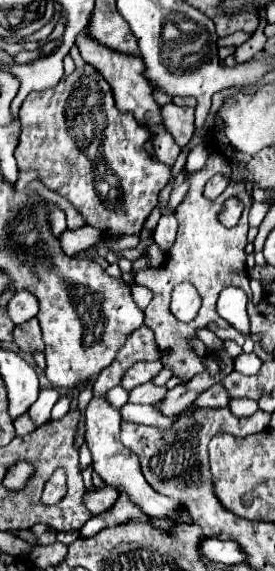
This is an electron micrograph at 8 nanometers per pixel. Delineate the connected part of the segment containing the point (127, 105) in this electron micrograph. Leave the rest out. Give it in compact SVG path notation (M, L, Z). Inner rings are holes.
M87 28L77 36L75 44L79 46L79 52L81 52L83 60L87 64L95 66L103 74L103 78L109 82L109 86L111 86L111 90L115 94L115 102L117 102L119 110L133 112L133 116L137 118L137 122L141 122L145 128L161 124L161 108L153 100L153 88L151 88L151 84L143 76L145 64L143 64L141 56L117 54L115 50L109 50L107 46L101 46L99 42L93 42L93 38L89 38L89 30Z

